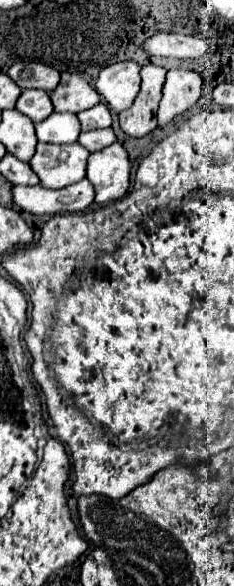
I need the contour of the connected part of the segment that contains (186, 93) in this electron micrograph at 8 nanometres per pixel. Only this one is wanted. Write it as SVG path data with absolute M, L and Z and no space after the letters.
M169 70L159 104L159 126L169 124L175 116L189 110L201 96L201 76L191 70Z

